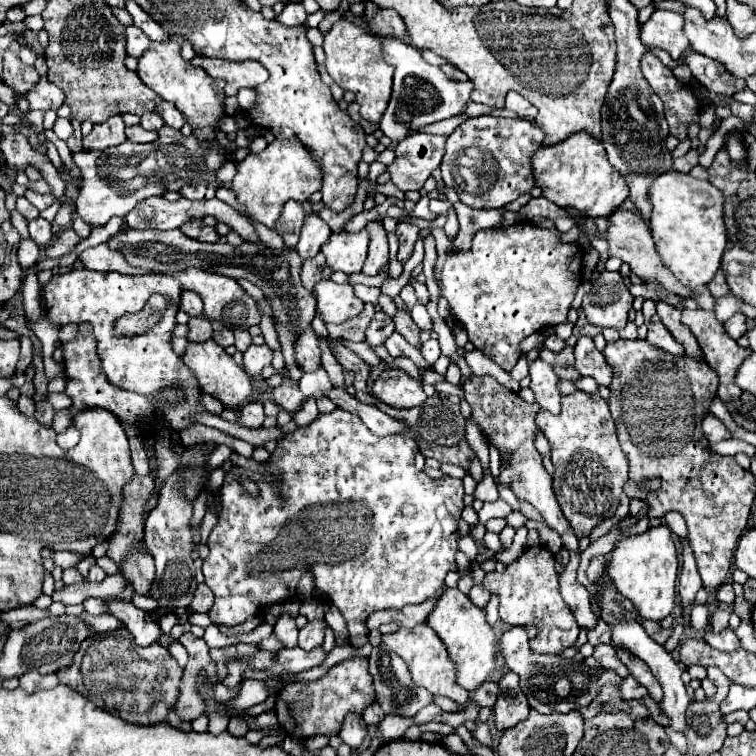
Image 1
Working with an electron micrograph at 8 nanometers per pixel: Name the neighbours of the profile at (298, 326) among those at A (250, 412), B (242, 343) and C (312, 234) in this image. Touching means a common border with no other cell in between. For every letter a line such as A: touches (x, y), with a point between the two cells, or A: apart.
A: apart
B: apart
C: touches (299, 253)

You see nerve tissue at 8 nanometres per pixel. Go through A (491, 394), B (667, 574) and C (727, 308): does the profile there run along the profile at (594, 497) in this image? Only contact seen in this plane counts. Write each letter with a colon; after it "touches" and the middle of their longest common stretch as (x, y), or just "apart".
A: touches (561, 510)
B: apart
C: apart

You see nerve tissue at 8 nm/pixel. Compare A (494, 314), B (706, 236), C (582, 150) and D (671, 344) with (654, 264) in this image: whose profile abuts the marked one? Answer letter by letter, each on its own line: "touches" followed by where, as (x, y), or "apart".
A: apart
B: touches (662, 262)
C: touches (614, 210)
D: apart

